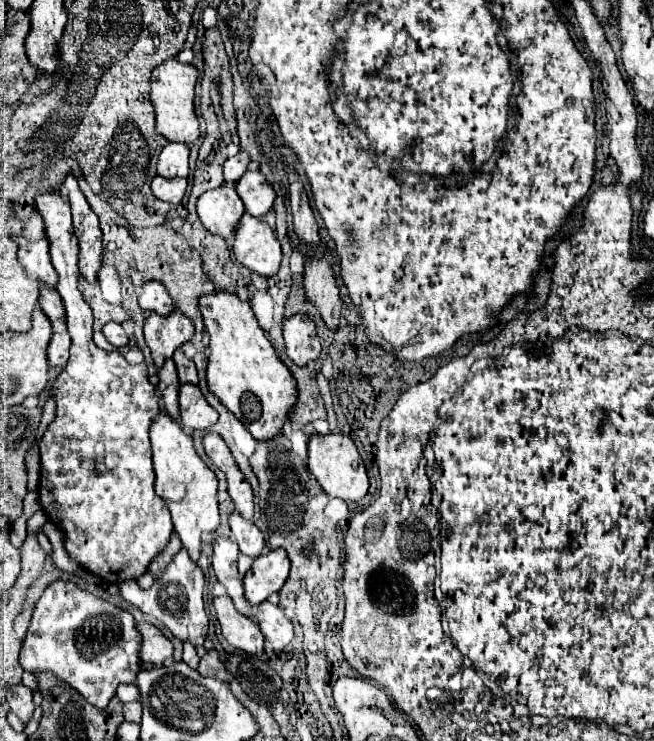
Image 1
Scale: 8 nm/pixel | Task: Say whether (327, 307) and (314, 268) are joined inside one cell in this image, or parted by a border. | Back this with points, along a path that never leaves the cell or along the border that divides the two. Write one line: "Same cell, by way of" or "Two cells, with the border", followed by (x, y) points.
Same cell, by way of (319, 289)

